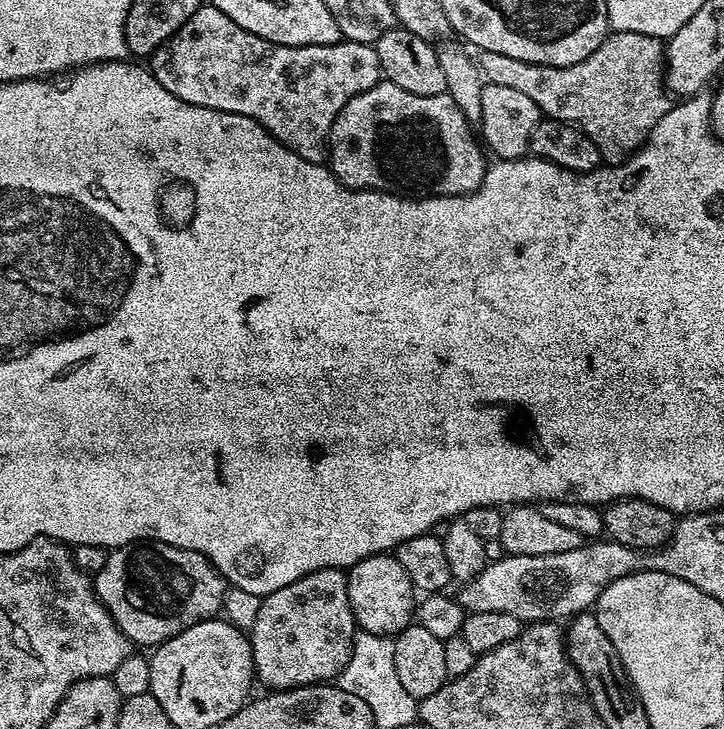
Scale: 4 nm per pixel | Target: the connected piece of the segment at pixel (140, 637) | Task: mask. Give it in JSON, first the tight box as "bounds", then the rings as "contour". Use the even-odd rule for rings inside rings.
{"bounds":[94,542,226,646],"contour":[[[140,542],[131,551],[111,549],[106,566],[95,573],[94,587],[96,597],[133,645],[159,646],[182,630],[213,619],[224,607],[226,581],[201,552],[159,542]]]}

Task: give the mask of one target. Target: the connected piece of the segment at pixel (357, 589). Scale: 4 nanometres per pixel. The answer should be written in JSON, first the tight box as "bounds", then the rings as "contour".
{"bounds":[346,555,414,638],"contour":[[[395,555],[367,556],[347,569],[346,575],[350,606],[359,631],[392,638],[413,623],[414,589],[406,570],[402,570]]]}

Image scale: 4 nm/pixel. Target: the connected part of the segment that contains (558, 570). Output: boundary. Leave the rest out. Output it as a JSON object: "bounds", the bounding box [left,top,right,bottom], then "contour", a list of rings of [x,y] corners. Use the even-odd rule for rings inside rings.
{"bounds":[458,538,641,622],"contour":[[[611,538],[584,542],[578,550],[562,554],[504,554],[501,560],[485,564],[473,580],[467,581],[458,592],[458,599],[468,612],[502,610],[502,614],[514,614],[521,622],[560,622],[563,616],[571,618],[589,611],[610,582],[641,571],[640,556],[641,549],[622,546]]]}

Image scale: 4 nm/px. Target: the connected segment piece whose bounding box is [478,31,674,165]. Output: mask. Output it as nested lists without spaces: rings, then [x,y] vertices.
[[[613,31],[602,46],[590,54],[590,58],[582,58],[582,62],[574,62],[574,66],[542,66],[509,58],[506,54],[480,52],[478,67],[487,83],[511,86],[526,94],[526,98],[531,98],[547,119],[573,124],[585,132],[598,146],[601,161],[609,165],[623,164],[643,145],[654,126],[674,106],[673,97],[666,87],[666,48],[659,36]]]

